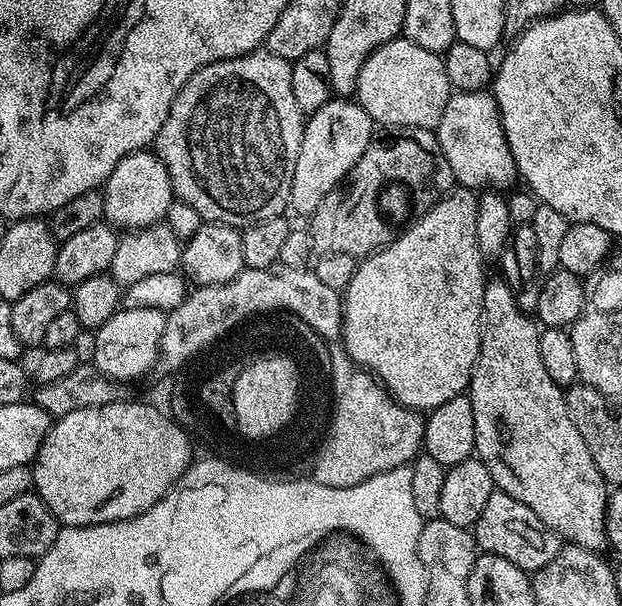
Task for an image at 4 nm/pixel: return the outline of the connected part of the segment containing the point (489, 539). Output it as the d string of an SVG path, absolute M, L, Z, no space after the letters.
M494 490L482 513L472 527L473 538L477 547L483 552L502 556L525 573L532 574L550 564L560 551L562 540L552 530L546 528L526 504L519 503L512 496Z

